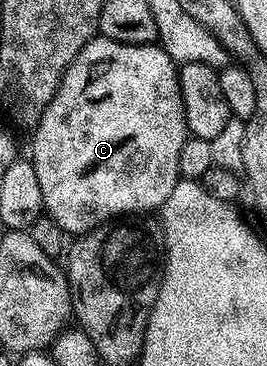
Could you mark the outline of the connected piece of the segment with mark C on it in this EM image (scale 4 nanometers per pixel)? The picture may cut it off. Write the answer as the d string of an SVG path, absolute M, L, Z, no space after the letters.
M96 37L90 39L77 53L77 57L69 65L63 75L61 85L53 97L53 101L45 109L41 121L33 128L35 140L31 143L29 158L33 169L37 169L37 181L41 184L43 210L61 225L63 230L78 237L85 231L92 231L102 223L114 221L120 217L134 217L144 213L155 213L163 206L163 202L173 193L173 185L181 178L177 157L181 157L181 145L188 138L187 122L183 119L183 98L179 92L179 72L175 60L158 45L125 45L121 41Z

